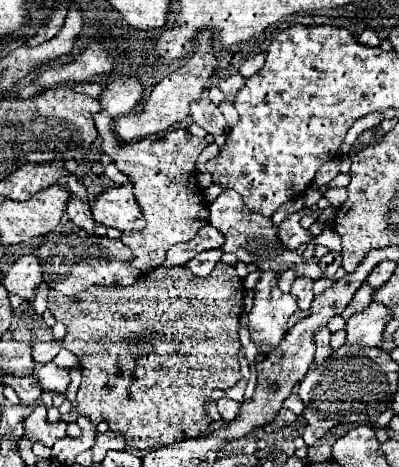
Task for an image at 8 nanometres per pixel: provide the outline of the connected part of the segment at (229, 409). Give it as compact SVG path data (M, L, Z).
M227 397L219 399L219 401L217 401L217 407L219 407L219 413L223 415L223 421L225 421L225 423L229 423L229 421L231 421L233 417L237 417L237 413L239 413L239 403L235 403L235 401L227 399Z

